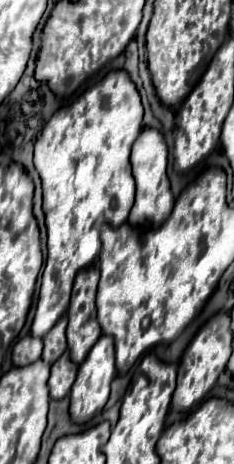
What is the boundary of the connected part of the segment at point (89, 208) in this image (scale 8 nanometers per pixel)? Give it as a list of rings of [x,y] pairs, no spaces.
[[[126,70],[108,72],[98,84],[54,112],[38,142],[34,166],[42,178],[48,228],[48,258],[30,332],[44,336],[66,312],[74,276],[100,252],[100,226],[122,224],[134,204],[130,148],[142,130],[144,108],[136,84]]]

